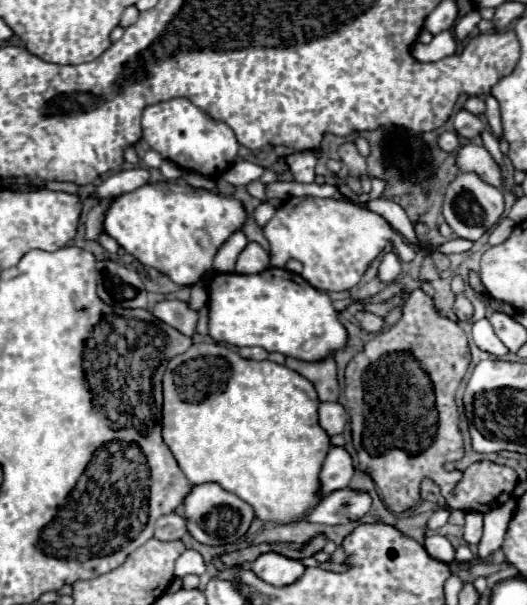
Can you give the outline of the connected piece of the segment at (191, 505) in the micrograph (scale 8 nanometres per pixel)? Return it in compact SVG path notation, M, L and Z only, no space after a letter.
M201 483L201 485L191 485L189 493L185 495L183 501L185 509L185 519L187 519L187 531L205 545L225 545L225 543L235 543L239 537L243 537L255 519L255 511L249 503L239 499L237 495L225 491L217 483Z

